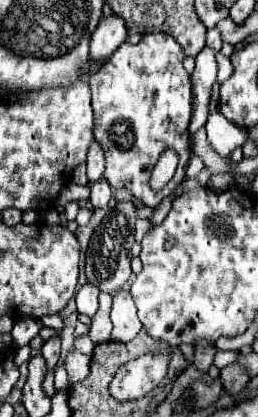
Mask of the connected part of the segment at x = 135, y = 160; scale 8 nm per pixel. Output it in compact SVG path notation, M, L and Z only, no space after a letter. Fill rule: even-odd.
M146 34L138 44L124 42L90 78L94 138L106 154L104 178L114 190L122 186L150 208L158 206L184 180L192 154L192 138L188 132L192 86L182 60L184 52L170 34ZM166 148L174 148L180 156L176 180L170 180L160 192L154 192L150 188L150 172Z

